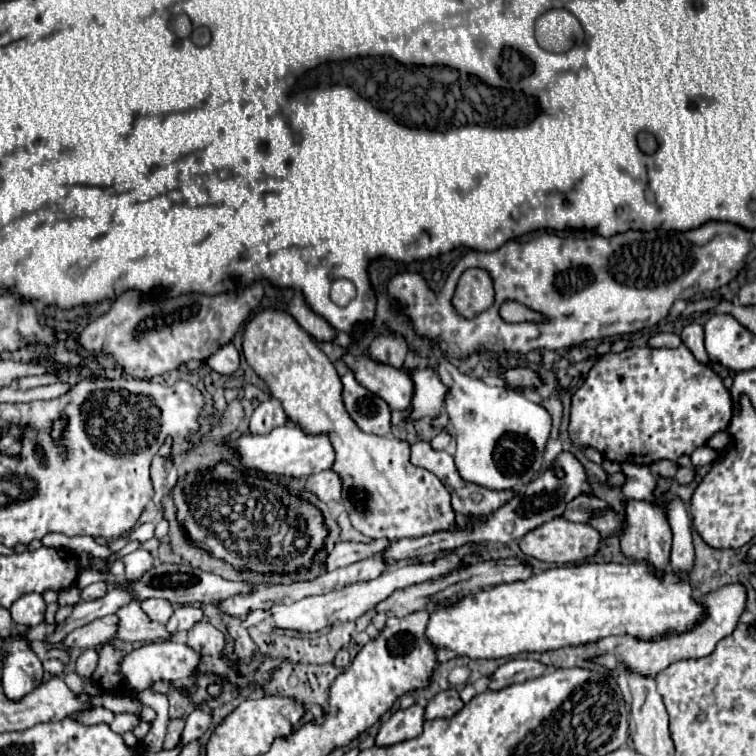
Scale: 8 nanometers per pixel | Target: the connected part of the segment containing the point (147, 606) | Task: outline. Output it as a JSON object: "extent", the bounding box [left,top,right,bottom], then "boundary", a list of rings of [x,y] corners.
{"extent":[140,599,174,623],"boundary":[[[144,599],[140,605],[150,615],[150,619],[160,623],[166,623],[174,611],[174,605],[168,603],[166,599]]]}

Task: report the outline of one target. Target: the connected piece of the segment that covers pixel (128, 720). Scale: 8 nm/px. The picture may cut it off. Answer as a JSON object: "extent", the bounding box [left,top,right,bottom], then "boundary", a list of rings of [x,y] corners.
{"extent":[110,713,138,733],"boundary":[[[120,713],[120,715],[116,715],[116,719],[110,723],[110,729],[112,731],[116,731],[116,733],[126,733],[126,731],[132,731],[136,725],[138,725],[138,717],[136,715],[132,715],[132,713]]]}

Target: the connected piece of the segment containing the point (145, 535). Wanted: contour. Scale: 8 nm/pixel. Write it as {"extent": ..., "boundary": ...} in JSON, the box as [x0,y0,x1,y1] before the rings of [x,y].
{"extent":[130,523,154,543],"boundary":[[[144,523],[144,525],[140,525],[140,527],[136,527],[132,533],[130,533],[130,539],[134,541],[134,539],[138,539],[140,543],[144,543],[144,541],[148,541],[148,539],[152,539],[154,537],[154,523]]]}

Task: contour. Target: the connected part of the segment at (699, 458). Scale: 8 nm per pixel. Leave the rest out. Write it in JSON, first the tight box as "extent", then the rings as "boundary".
{"extent":[690,445,718,465],"boundary":[[[704,445],[704,447],[698,447],[690,457],[692,457],[692,465],[706,465],[706,463],[712,463],[714,459],[716,459],[716,455],[718,455],[718,451],[716,449],[712,449],[712,447],[708,447],[708,445]]]}

